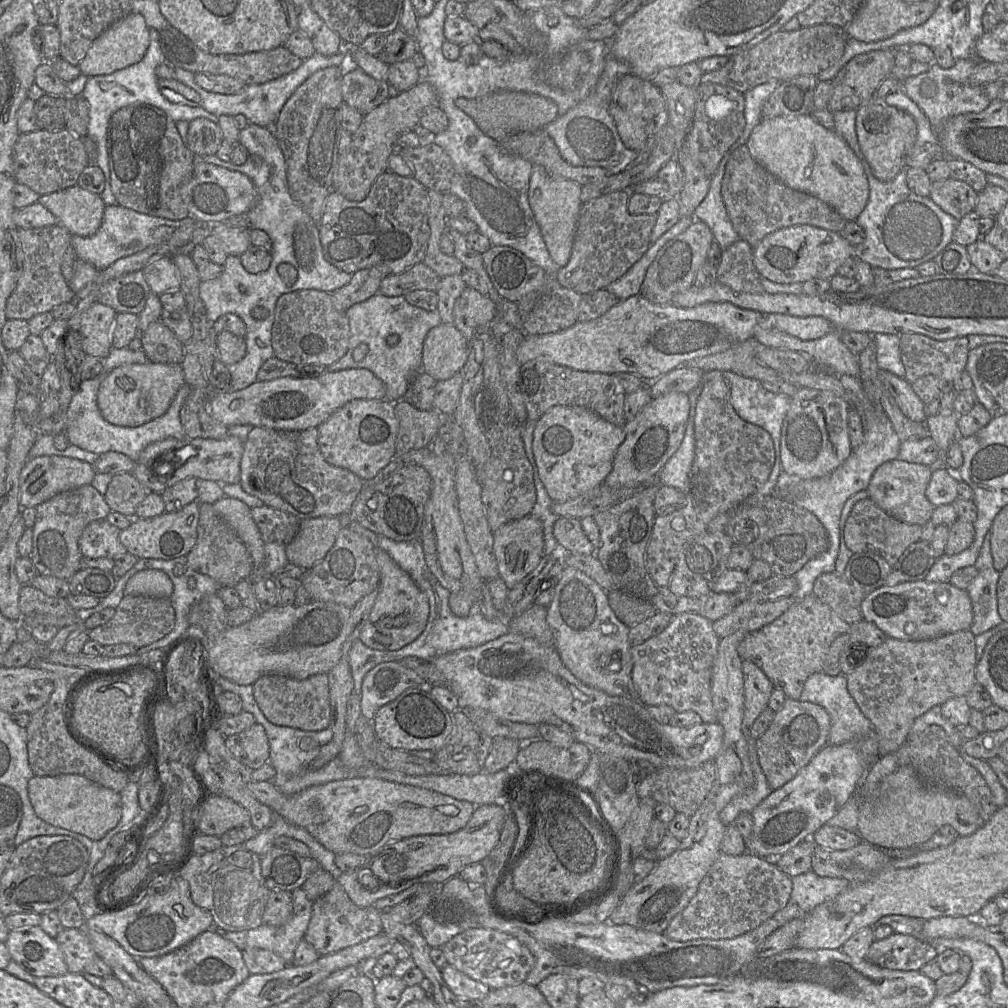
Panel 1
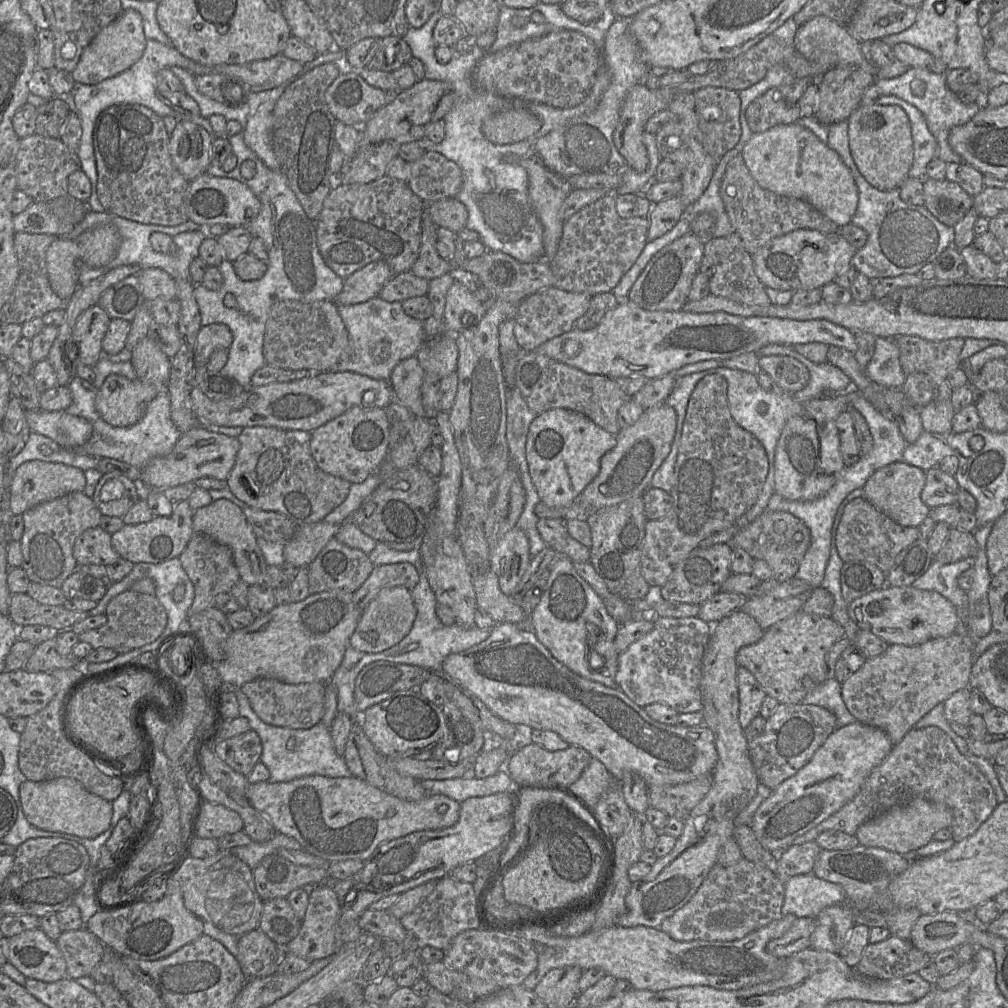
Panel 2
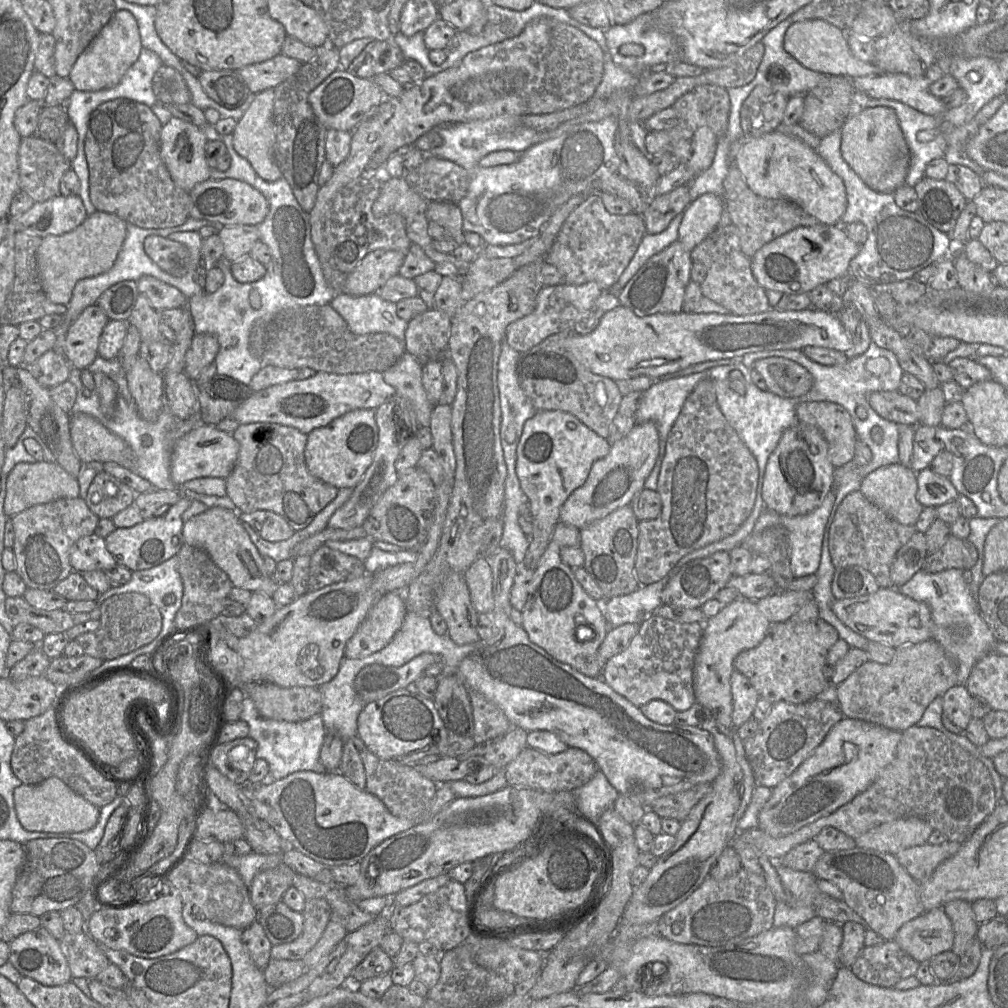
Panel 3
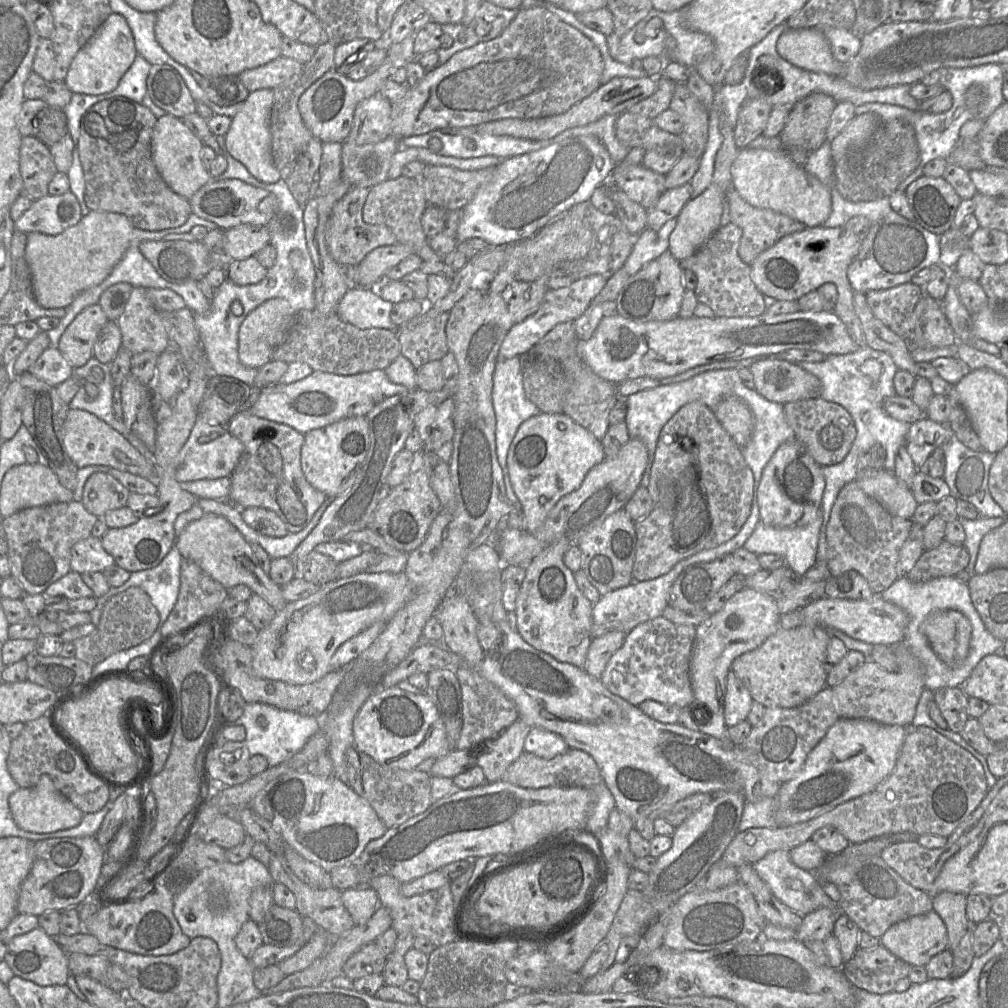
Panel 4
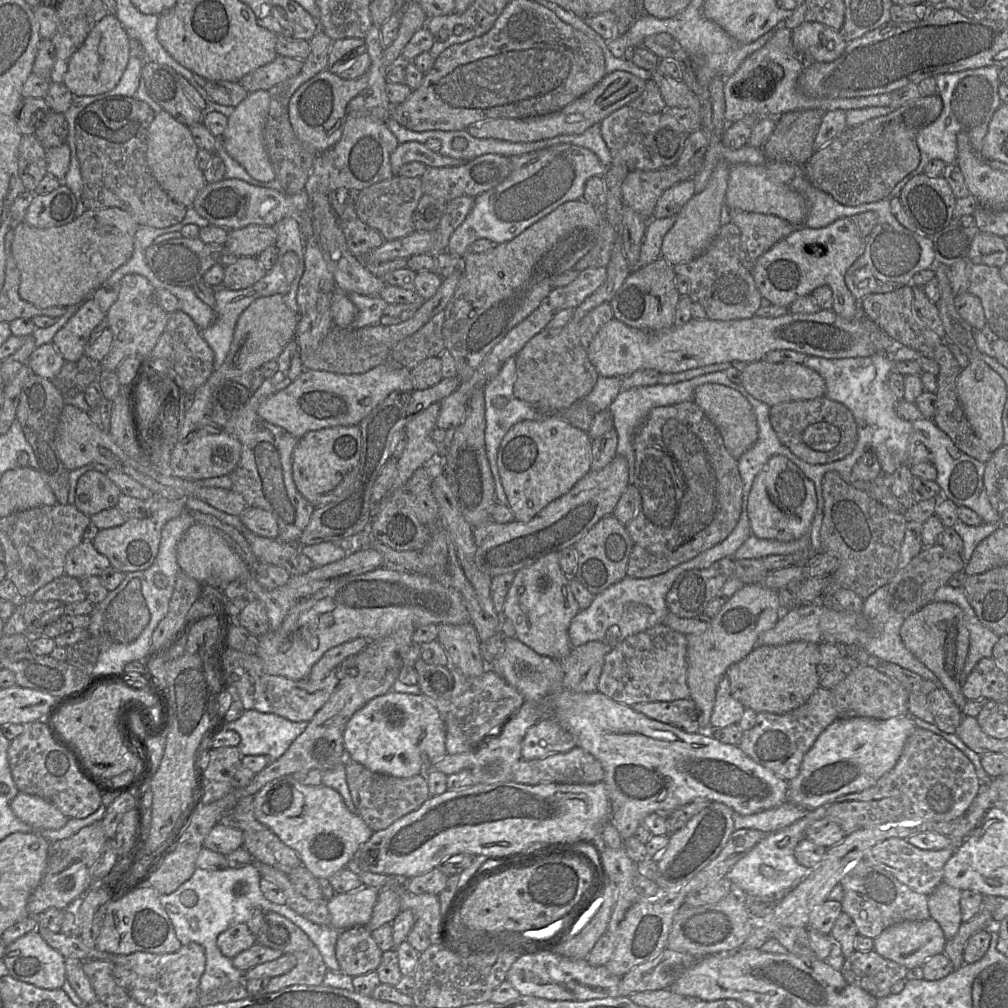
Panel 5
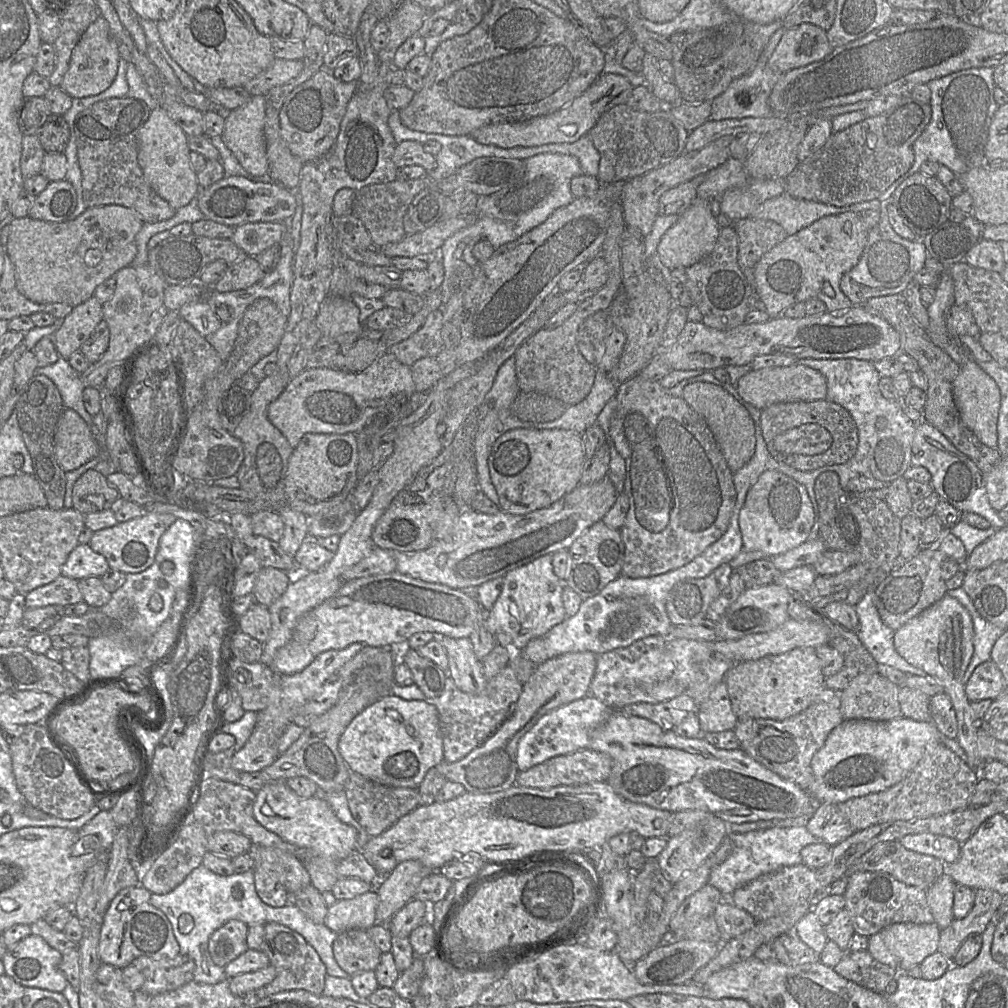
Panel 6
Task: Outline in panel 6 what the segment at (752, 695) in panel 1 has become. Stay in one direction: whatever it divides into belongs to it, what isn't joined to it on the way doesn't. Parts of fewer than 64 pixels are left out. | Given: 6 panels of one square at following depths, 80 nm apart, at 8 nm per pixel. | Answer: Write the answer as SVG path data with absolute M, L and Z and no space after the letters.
M721 681L696 710L702 733L733 730L738 722L732 710L727 684Z

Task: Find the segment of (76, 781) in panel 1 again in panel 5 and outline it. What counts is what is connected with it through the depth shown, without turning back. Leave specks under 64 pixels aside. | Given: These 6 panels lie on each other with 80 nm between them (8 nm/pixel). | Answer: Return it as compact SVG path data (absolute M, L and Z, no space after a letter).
M19 792L11 801L11 809L21 821L24 823L30 825L33 828L44 828L44 829L51 829L56 830L60 829L65 826L65 824L68 822L69 819L75 819L75 818L68 818L64 814L61 813L59 809L57 809L54 805L51 803L45 801L44 799L38 797L26 794L24 792Z

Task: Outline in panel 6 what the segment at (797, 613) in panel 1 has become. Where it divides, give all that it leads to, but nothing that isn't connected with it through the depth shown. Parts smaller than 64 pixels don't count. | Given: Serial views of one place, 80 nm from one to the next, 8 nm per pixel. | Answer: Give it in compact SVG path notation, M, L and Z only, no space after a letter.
M795 648L779 655L738 662L724 678L732 710L738 719L785 720L807 709L824 689L825 677L814 648Z

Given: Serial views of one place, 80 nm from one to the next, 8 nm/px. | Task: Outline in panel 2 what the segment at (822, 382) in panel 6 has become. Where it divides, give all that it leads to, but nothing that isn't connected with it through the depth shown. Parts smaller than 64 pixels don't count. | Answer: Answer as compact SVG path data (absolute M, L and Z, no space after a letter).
M785 355L759 356L759 368L789 394L806 387L810 374L799 360Z

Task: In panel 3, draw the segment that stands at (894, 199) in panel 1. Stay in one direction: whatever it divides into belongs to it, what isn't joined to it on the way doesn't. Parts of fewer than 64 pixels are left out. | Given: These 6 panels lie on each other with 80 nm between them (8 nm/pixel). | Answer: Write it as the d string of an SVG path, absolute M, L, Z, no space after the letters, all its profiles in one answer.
M836 130L821 138L816 152L829 167L842 178L846 187L847 208L839 226L860 222L867 228L867 240L849 264L849 275L853 281L867 285L892 283L912 278L928 265L935 265L948 255L952 237L930 223L918 212L900 208L893 193L880 193L871 189L848 165L841 154L841 131Z

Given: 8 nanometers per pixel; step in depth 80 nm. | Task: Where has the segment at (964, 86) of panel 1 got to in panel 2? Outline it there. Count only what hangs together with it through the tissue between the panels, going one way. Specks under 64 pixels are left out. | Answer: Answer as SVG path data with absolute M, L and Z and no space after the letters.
M909 68L898 77L876 79L874 85L879 88L881 96L896 96L921 111L930 132L938 143L937 158L946 163L963 162L962 158L953 151L949 144L949 133L953 127L970 121L982 108L976 103L963 103L958 95L947 87L945 73L936 74L929 68Z

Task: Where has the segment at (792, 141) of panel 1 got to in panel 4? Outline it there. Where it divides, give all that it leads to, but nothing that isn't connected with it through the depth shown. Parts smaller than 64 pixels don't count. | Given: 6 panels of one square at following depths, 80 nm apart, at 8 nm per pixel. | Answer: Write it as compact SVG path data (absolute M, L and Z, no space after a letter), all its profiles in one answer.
M745 147L732 163L731 186L752 206L787 215L806 227L822 225L832 210L831 187L808 174L786 151Z

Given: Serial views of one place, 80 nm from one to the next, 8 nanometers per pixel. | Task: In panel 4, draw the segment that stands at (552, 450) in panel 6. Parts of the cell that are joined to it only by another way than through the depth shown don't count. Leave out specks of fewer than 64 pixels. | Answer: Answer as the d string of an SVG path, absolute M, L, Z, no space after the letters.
M539 412L523 422L509 447L507 467L524 514L525 529L535 534L557 502L579 489L588 472L604 460L601 441L563 413Z

